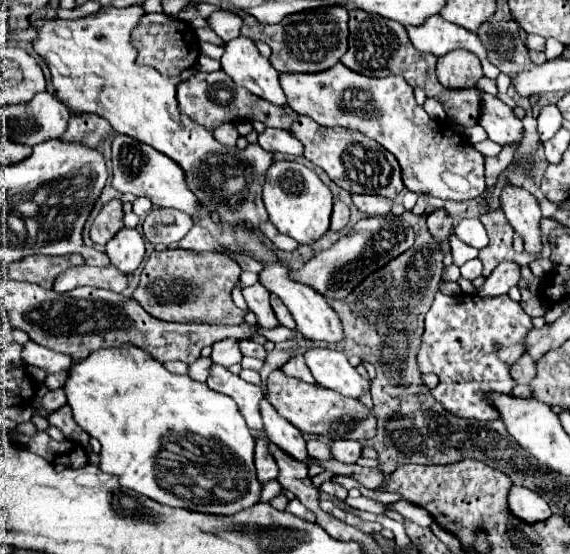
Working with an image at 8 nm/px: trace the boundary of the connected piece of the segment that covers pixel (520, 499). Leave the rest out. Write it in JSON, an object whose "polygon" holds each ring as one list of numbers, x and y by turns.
{"polygon":[[513,486,507,496,507,508,509,512,519,518,521,522,535,524,541,520,547,520,551,516,549,504,533,490,523,486]]}

